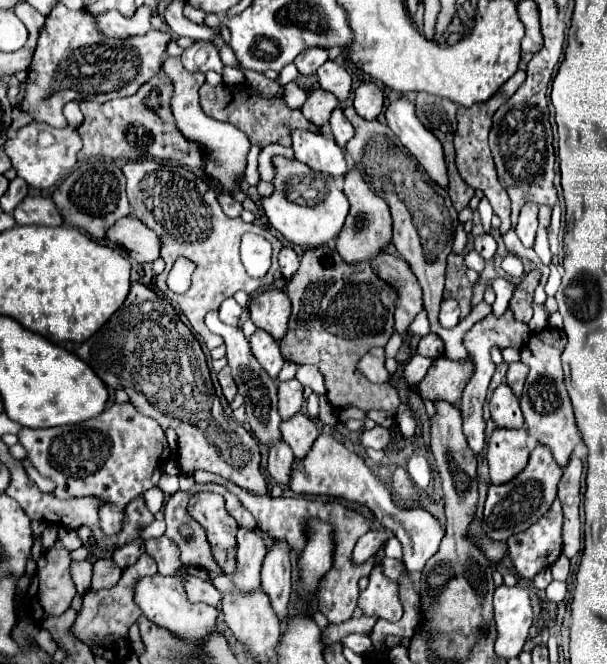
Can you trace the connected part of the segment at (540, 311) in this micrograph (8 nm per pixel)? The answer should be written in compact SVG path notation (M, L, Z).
M534 304L534 316L532 316L528 328L530 328L532 332L540 332L540 330L546 328L546 324L548 324L548 312L546 312L546 306Z

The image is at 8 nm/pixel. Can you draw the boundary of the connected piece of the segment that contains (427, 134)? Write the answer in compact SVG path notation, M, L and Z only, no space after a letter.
M408 96L390 100L384 108L384 116L386 116L386 124L400 138L404 148L418 160L422 170L434 182L446 188L448 176L446 176L446 162L442 156L442 146L436 140L436 136L430 130L426 130L416 118L412 100Z

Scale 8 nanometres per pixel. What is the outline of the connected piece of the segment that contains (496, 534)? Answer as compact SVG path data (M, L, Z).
M536 446L530 454L528 466L510 482L500 486L490 486L488 500L484 506L482 528L492 540L508 540L512 534L524 532L528 526L536 524L546 512L548 506L556 500L556 488L562 478L562 468L554 462L546 446Z

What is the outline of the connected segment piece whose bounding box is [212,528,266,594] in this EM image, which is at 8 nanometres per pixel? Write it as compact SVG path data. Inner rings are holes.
M238 528L236 572L212 576L212 584L222 594L228 592L252 592L260 588L260 570L266 556L264 538L258 530Z

